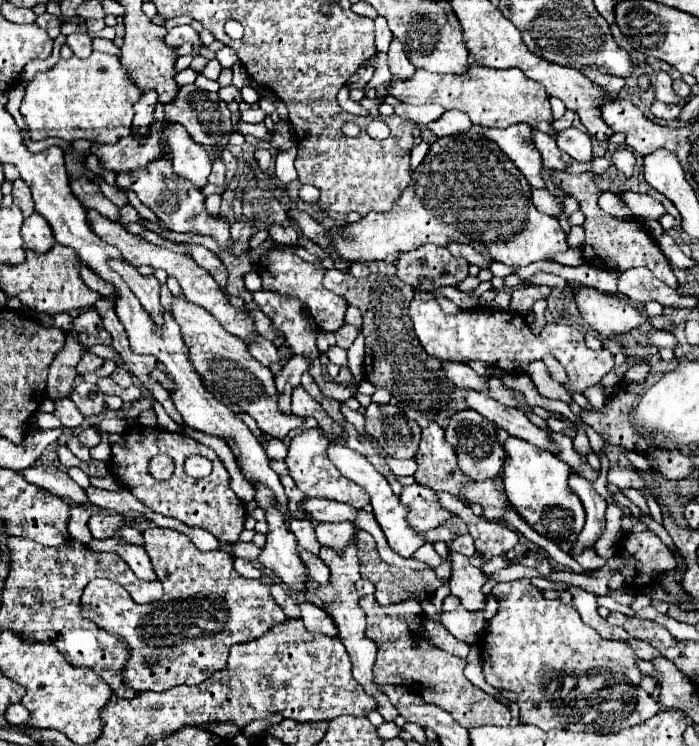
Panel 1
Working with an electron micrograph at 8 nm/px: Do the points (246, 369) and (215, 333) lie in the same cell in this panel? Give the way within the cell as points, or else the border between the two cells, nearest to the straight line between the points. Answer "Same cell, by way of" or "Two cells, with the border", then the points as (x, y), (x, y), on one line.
Same cell, by way of (233, 349)

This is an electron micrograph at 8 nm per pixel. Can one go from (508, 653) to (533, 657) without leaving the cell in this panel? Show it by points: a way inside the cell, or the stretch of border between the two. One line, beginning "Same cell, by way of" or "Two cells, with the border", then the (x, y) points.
Same cell, by way of (518, 658)

